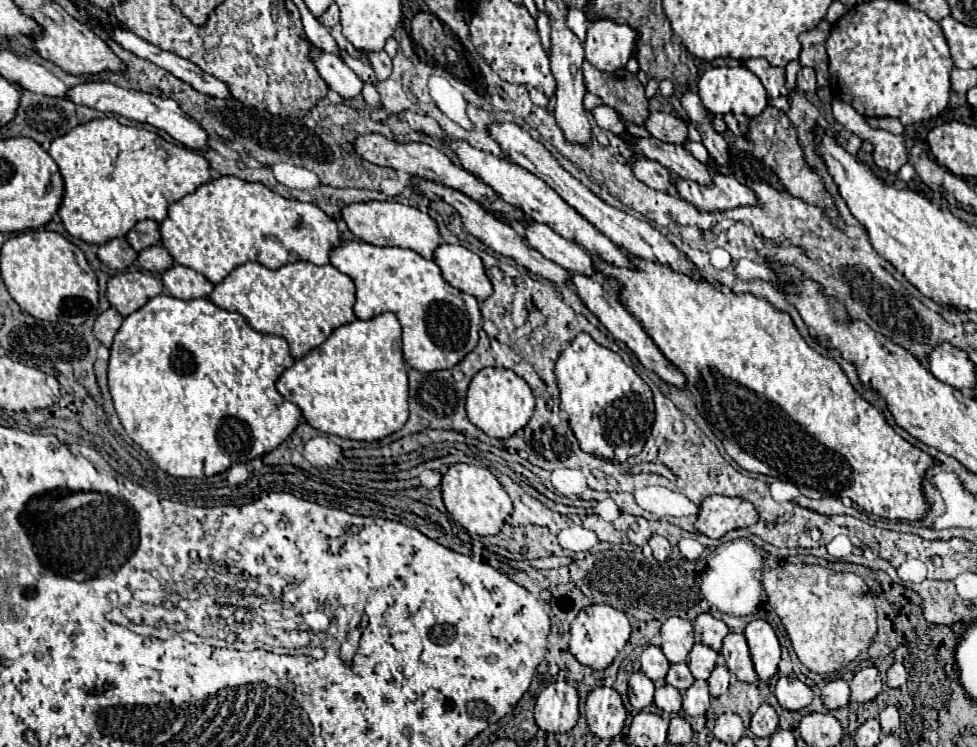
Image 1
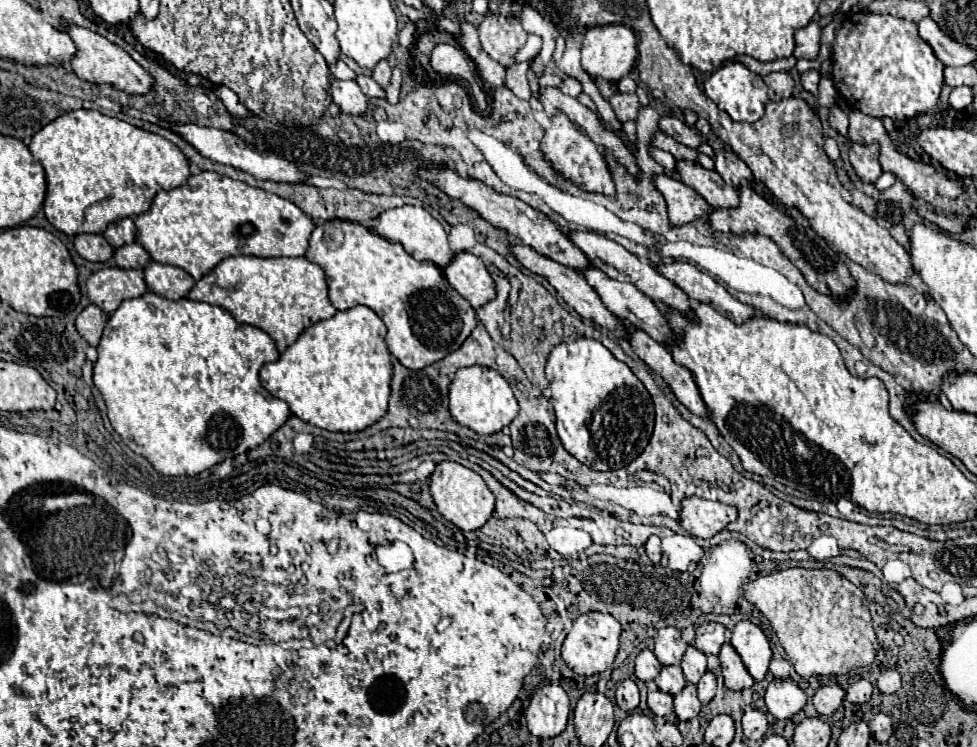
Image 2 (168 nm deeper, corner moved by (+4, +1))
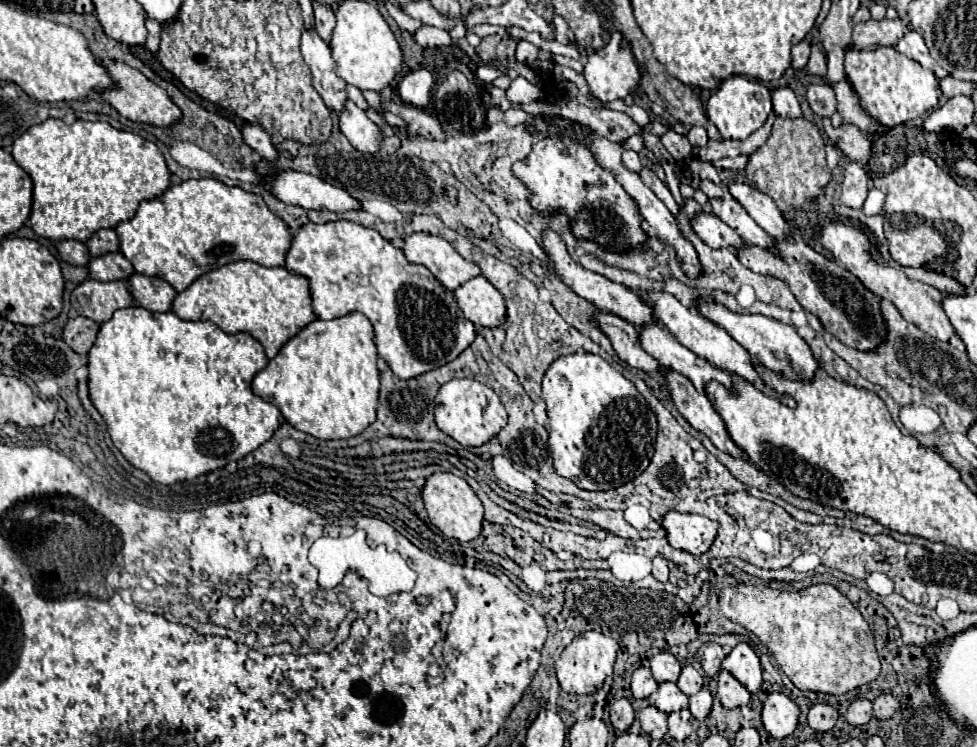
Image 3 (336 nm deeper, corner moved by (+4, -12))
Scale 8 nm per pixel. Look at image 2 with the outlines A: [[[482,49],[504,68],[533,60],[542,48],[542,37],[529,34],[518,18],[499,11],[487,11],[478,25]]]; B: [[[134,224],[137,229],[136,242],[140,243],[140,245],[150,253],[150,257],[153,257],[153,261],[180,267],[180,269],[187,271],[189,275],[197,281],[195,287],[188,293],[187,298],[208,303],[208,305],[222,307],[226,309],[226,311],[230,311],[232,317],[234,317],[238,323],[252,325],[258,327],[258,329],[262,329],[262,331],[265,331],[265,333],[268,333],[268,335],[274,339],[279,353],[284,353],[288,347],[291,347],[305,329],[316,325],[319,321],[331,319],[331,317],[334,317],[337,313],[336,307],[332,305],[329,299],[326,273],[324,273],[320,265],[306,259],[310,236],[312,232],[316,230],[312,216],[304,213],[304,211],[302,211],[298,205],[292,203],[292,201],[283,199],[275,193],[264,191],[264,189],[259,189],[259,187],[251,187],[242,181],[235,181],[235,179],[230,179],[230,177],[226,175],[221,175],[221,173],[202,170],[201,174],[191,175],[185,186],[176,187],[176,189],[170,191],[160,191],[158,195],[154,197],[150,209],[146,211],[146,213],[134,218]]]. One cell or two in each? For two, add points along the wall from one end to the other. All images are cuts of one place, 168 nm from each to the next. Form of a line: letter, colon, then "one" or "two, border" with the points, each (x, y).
A: two, border (529, 34), (524, 45), (514, 55), (516, 62)
B: two, border (305, 257), (231, 255), (224, 258), (197, 282)

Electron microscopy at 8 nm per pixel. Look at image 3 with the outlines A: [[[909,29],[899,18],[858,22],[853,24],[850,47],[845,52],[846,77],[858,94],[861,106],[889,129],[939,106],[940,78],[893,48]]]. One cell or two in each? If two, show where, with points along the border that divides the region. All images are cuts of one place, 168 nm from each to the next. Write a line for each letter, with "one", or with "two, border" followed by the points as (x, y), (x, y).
A: two, border (848, 47), (869, 50), (879, 45), (890, 45), (892, 47)

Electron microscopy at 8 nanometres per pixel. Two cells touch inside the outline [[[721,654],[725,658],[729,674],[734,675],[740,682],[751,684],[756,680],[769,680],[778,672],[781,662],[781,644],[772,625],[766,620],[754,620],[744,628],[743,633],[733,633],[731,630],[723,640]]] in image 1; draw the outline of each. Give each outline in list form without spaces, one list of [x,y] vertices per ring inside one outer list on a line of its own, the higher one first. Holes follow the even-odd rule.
[[[754,620],[743,630],[758,679],[769,680],[778,672],[781,644],[772,625],[766,620]]]
[[[730,630],[723,640],[721,652],[725,658],[725,665],[729,674],[734,675],[740,682],[747,682],[748,684],[759,680],[744,633],[733,633]]]

